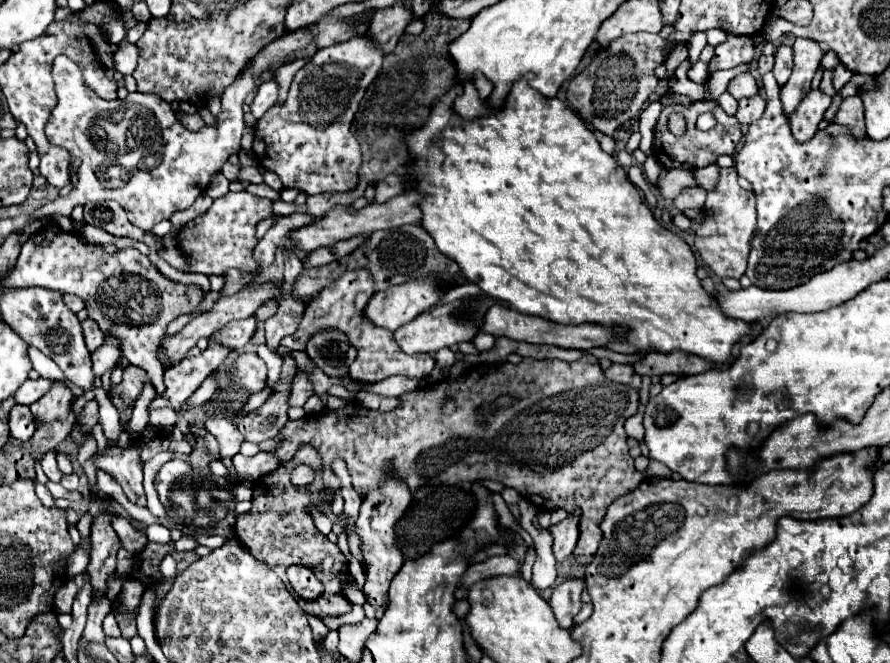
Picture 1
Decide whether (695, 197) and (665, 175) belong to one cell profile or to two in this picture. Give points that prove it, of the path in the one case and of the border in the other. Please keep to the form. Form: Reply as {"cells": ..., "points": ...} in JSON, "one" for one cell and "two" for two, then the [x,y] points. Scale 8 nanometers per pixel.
{"cells":"two","points":[[673,202],[674,198],[677,198],[678,194],[681,194],[684,188],[697,185]]}

